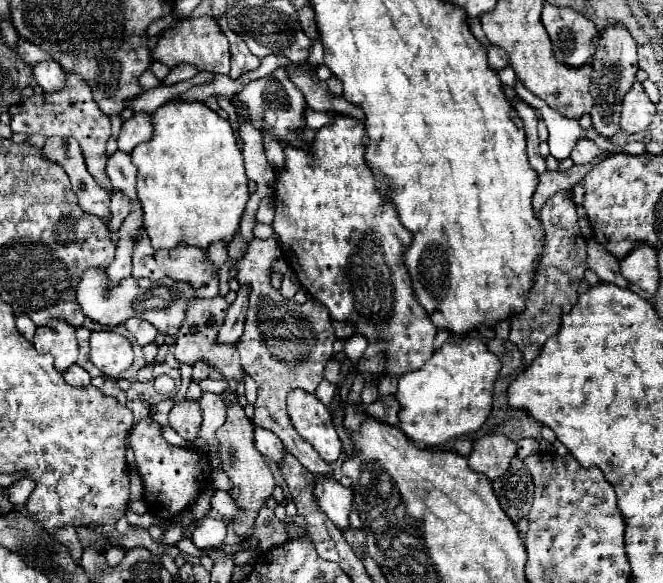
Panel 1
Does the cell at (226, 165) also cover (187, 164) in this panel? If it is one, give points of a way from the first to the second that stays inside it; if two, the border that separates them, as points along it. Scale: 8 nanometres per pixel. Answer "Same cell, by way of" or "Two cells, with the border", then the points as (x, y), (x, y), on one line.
Same cell, by way of (221, 161), (208, 171)

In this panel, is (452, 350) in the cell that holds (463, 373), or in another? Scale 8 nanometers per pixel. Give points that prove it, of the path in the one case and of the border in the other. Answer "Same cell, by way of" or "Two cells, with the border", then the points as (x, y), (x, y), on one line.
Same cell, by way of (451, 366)

